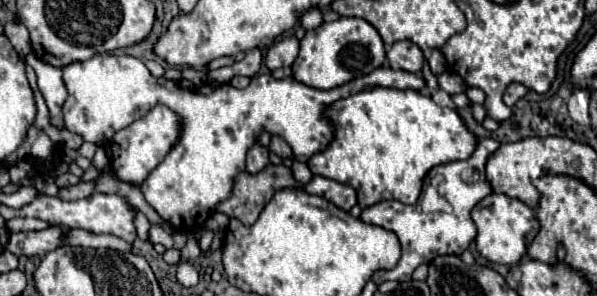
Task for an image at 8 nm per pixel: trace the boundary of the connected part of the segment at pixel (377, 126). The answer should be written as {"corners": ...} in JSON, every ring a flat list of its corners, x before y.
{"corners":[[371,88,349,98,335,102,327,108,325,116,335,124,335,138,327,150,309,158,307,166,313,174,337,180,341,184,351,184,357,190,359,206,369,208,381,200,399,200,403,204,417,204,425,174,439,166,455,160,467,160,477,148,477,136,467,128,457,110,443,108,435,104,429,96,417,90,395,90,395,88]]}

